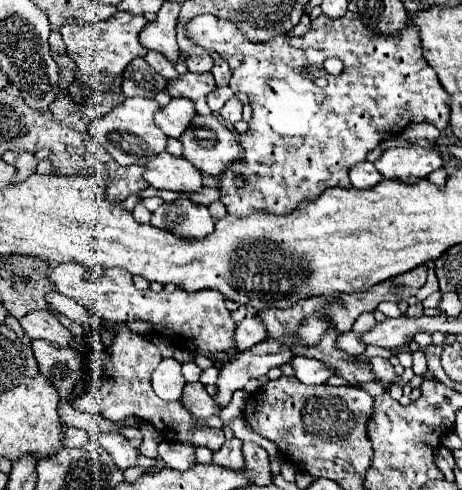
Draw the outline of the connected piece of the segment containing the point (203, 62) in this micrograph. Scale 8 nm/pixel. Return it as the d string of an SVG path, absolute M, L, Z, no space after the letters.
M190 55L184 59L188 71L192 73L208 73L212 69L212 57L210 55Z

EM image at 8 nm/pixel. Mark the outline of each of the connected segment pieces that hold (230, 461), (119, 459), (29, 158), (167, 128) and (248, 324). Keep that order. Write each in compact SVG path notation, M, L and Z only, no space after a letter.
M228 439L220 451L214 453L212 459L214 465L220 465L224 469L234 469L242 471L244 469L244 457L242 457L242 441L240 439Z
M110 431L110 433L102 433L98 437L98 443L102 447L106 447L106 451L110 453L110 457L114 459L114 463L124 471L130 467L138 465L138 449L134 449L132 445L128 445L128 441L124 441L124 437L120 437L120 433Z
M4 153L2 159L10 165L16 167L16 175L14 175L14 183L20 183L20 181L26 181L32 173L36 173L36 165L38 165L38 159L32 155L32 153Z
M172 99L166 107L162 107L154 115L154 123L168 135L168 137L180 137L184 129L188 129L188 121L196 115L192 101L184 99Z
M254 313L246 315L246 319L236 329L236 345L240 351L250 349L252 345L264 341L266 337L268 337L268 331L260 321L260 317L254 317Z

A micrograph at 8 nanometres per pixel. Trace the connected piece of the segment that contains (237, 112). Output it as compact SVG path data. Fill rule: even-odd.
M230 97L226 105L220 109L220 117L224 119L226 125L234 125L236 121L242 119L242 101L238 97Z

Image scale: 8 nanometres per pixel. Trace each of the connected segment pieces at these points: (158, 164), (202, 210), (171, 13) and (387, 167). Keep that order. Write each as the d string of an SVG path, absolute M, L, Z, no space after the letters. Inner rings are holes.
M168 151L158 153L144 165L144 179L154 189L168 191L200 191L202 173L184 157L174 157Z
M176 199L174 203L162 203L152 213L152 227L170 231L186 241L198 241L214 231L214 221L204 205L196 205L188 199Z
M164 3L162 9L158 11L158 19L150 25L146 25L140 31L140 43L146 49L162 53L172 65L178 61L180 51L176 43L176 21L180 15L180 5L178 3Z
M404 145L384 151L380 159L374 163L374 167L384 179L418 183L420 179L426 179L432 171L442 167L442 157L438 151L432 149Z

